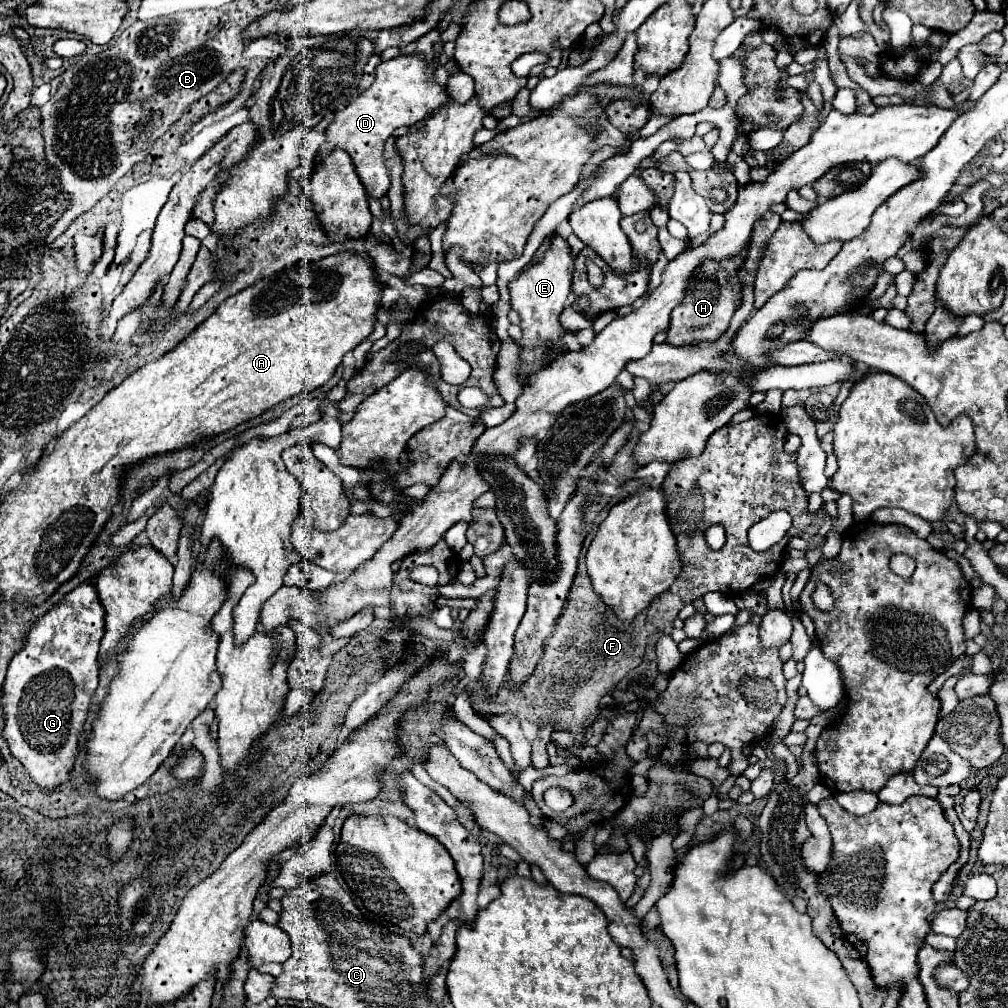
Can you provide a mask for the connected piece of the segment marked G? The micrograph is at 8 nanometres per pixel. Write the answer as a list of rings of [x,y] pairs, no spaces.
[[[86,582],[86,584],[80,584],[74,592],[70,592],[68,596],[64,596],[64,600],[54,606],[46,616],[42,616],[30,630],[28,634],[28,640],[26,640],[26,646],[12,658],[10,666],[8,666],[8,674],[6,674],[6,682],[4,682],[4,694],[2,694],[2,708],[6,712],[6,728],[2,732],[4,740],[10,744],[10,750],[12,754],[24,764],[24,768],[28,770],[28,774],[34,778],[36,784],[44,786],[44,788],[54,788],[58,784],[62,784],[64,780],[68,780],[68,774],[72,770],[72,762],[78,754],[78,734],[86,722],[86,716],[88,716],[88,706],[90,706],[90,698],[98,686],[98,648],[100,648],[100,640],[104,636],[104,608],[98,600],[98,594],[96,594],[96,588],[94,584]]]

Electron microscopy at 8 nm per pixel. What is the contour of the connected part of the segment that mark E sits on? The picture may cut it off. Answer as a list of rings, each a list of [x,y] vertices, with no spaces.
[[[556,236],[544,254],[544,260],[524,268],[516,276],[516,280],[510,282],[512,308],[520,314],[520,328],[522,328],[520,342],[514,340],[514,344],[520,346],[518,376],[522,382],[526,382],[526,376],[530,376],[530,372],[538,372],[540,368],[544,368],[552,362],[552,358],[548,358],[548,354],[566,352],[566,344],[562,342],[562,336],[568,334],[568,330],[562,328],[558,318],[570,300],[572,268],[574,268],[574,256],[568,248],[568,242],[560,236]]]

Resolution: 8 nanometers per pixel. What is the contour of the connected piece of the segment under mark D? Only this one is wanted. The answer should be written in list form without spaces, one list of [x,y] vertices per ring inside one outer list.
[[[398,56],[388,62],[380,62],[376,78],[368,90],[356,96],[344,110],[334,114],[334,122],[326,128],[326,142],[318,150],[318,160],[324,160],[332,150],[340,148],[350,154],[354,170],[366,188],[370,198],[382,198],[390,188],[388,168],[384,164],[384,142],[394,130],[402,126],[414,126],[426,118],[428,110],[440,108],[450,100],[444,86],[436,84],[434,76],[428,78],[430,64],[420,56]]]

